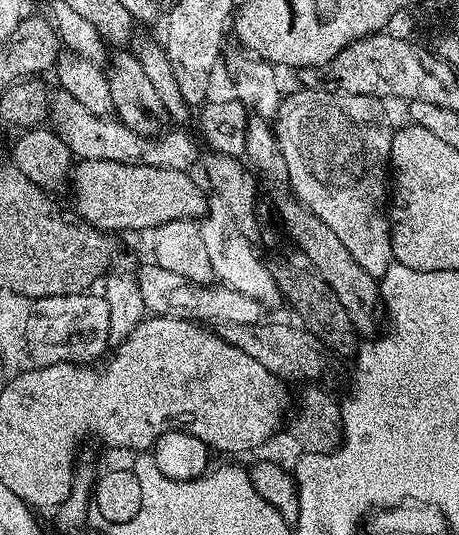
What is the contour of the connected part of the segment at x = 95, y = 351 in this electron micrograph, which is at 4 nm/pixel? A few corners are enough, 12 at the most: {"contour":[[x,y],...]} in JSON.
{"contour":[[95,293],[36,299],[36,365],[93,364],[110,349]]}

